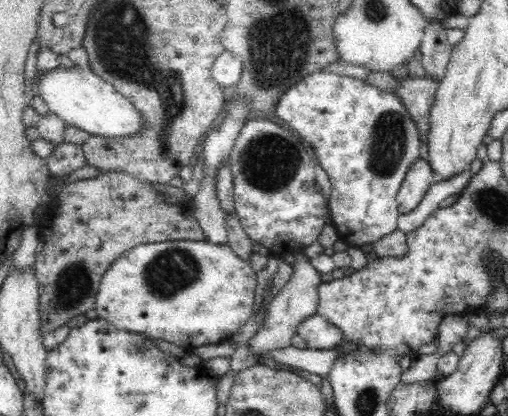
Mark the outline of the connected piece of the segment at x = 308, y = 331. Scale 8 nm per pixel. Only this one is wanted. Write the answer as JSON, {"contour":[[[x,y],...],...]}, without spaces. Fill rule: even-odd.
{"contour":[[[313,314],[297,326],[297,336],[305,340],[305,344],[313,350],[329,350],[329,348],[339,348],[343,336],[341,330],[325,320],[321,314]]]}

